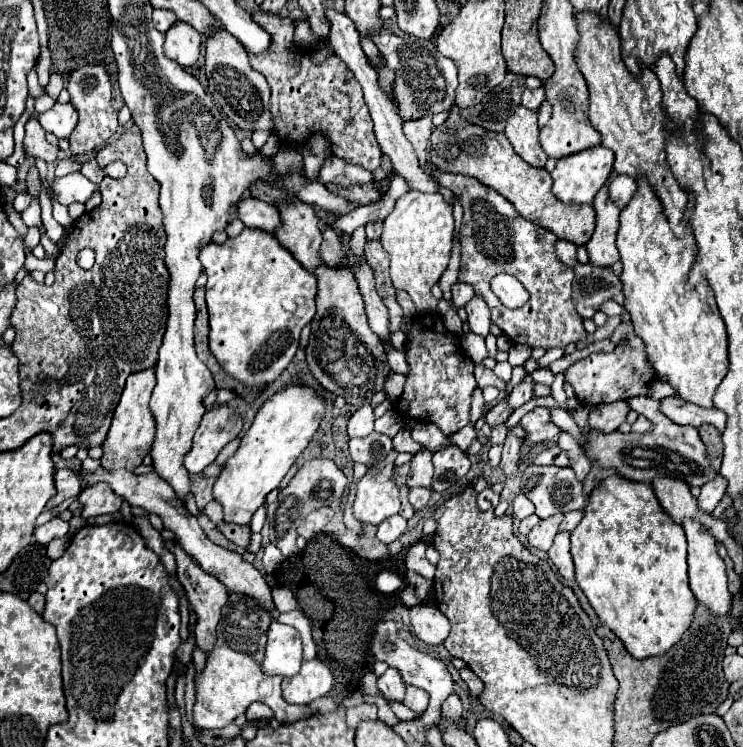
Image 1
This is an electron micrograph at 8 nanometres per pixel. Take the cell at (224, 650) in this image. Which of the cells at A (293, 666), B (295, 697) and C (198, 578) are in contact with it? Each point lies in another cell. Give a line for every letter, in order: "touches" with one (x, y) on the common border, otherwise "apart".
A: touches (263, 656)
B: touches (287, 701)
C: touches (218, 623)

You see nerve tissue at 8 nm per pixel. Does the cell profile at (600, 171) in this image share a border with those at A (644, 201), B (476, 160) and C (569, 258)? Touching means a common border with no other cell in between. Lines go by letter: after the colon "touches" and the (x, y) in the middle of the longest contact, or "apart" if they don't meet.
A: apart
B: touches (560, 199)
C: apart

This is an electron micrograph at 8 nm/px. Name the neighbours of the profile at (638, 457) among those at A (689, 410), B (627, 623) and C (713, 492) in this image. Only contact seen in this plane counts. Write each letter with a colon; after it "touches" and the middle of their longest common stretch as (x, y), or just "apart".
A: touches (674, 421)
B: touches (631, 479)
C: touches (709, 481)

